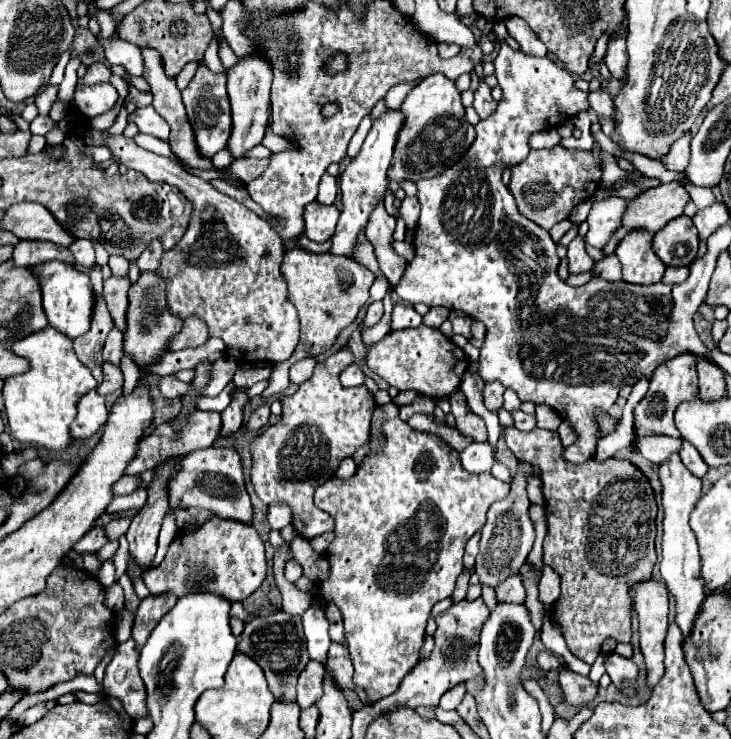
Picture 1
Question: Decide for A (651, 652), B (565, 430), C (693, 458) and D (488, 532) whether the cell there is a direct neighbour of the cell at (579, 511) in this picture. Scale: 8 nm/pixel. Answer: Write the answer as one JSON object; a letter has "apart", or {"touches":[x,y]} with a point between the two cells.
{"A":{"touches":[635,586]},"B":{"touches":[560,439]},"C":"apart","D":{"touches":[527,462]}}

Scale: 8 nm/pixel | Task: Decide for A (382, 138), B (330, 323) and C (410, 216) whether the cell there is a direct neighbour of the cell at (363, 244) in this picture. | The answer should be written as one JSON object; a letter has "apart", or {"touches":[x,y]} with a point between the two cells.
{"A":{"touches":[356,242]},"B":{"touches":[365,266]},"C":"apart"}

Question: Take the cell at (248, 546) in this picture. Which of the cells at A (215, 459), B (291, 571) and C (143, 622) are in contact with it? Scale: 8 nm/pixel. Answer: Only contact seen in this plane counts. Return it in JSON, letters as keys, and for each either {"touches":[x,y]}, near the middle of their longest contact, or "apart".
{"A":{"touches":[232,519]},"B":"apart","C":{"touches":[165,593]}}

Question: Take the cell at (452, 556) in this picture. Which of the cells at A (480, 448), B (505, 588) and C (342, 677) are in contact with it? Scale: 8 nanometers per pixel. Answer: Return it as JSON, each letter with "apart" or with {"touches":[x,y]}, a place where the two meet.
{"A":{"touches":[467,469]},"B":"apart","C":{"touches":[352,673]}}

